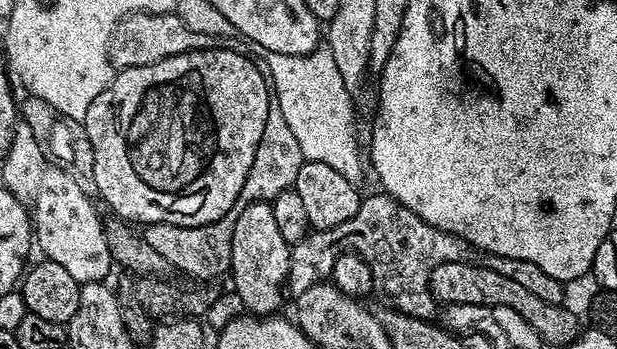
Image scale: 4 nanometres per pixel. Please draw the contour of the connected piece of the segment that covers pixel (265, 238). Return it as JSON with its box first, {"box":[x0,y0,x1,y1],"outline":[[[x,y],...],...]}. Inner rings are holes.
{"box":[230,202,290,317],"outline":[[[271,202],[252,203],[239,208],[232,229],[232,269],[230,280],[236,286],[236,295],[244,302],[243,310],[257,317],[277,314],[280,302],[286,299],[288,252],[290,245],[274,221]]]}

